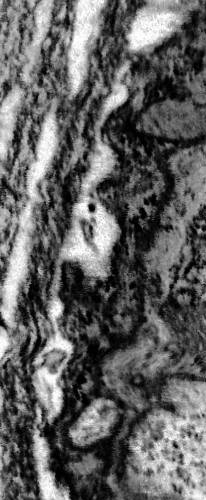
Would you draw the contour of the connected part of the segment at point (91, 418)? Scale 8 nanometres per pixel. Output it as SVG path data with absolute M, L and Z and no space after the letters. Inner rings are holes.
M112 396L92 398L84 410L66 428L66 436L76 448L90 448L96 442L108 440L122 424L122 404Z

